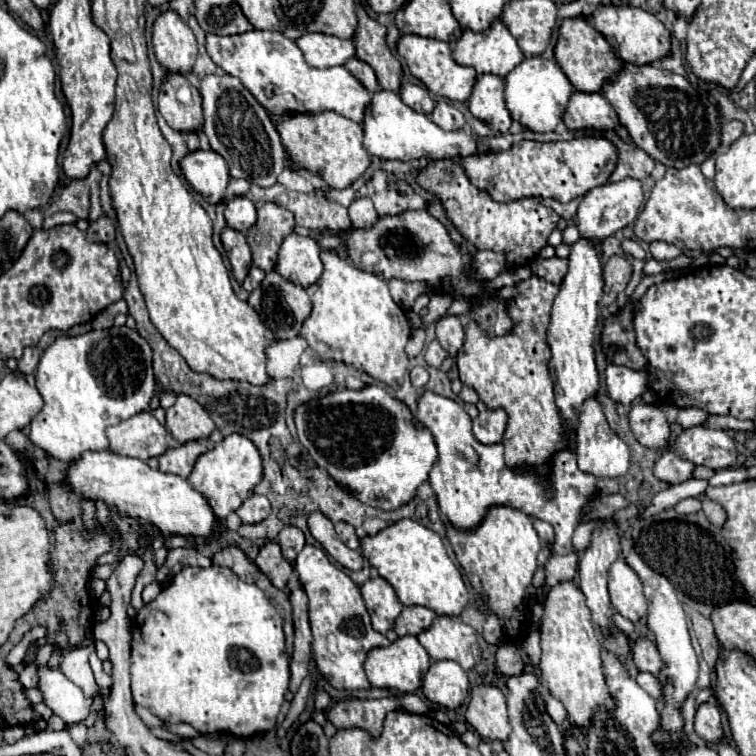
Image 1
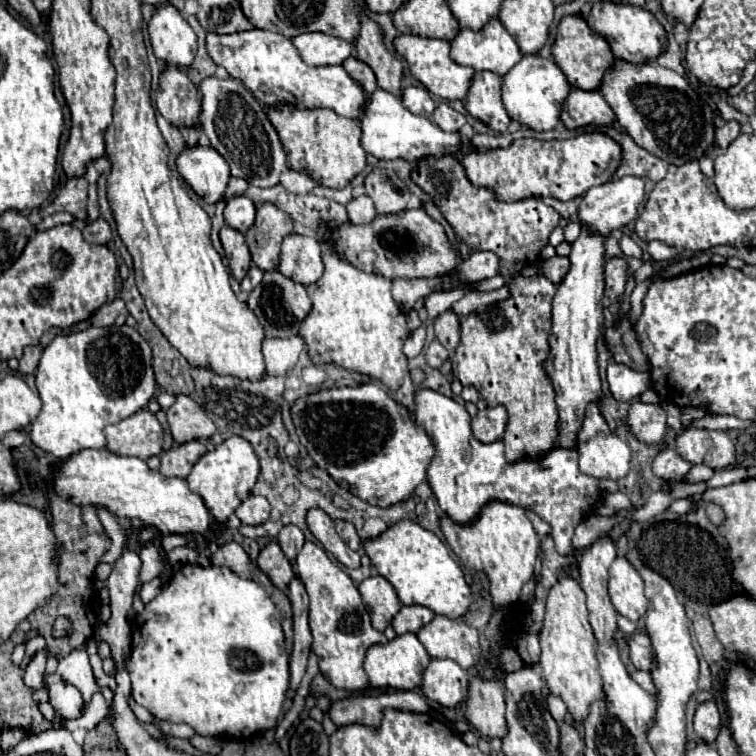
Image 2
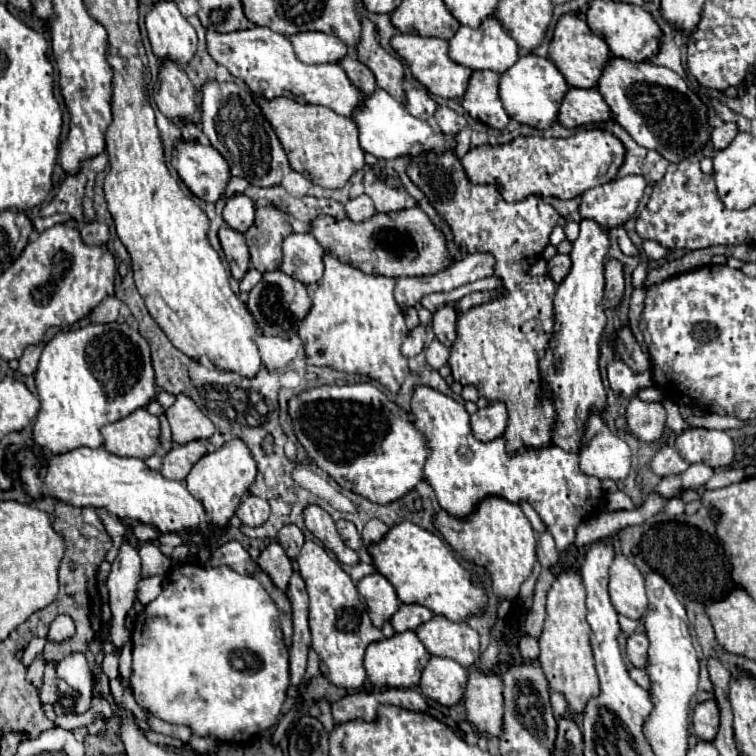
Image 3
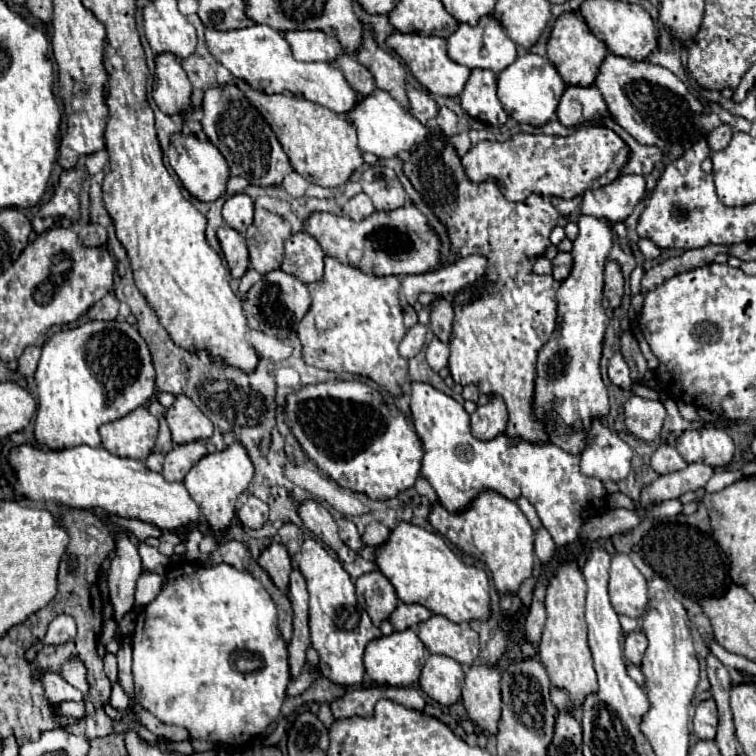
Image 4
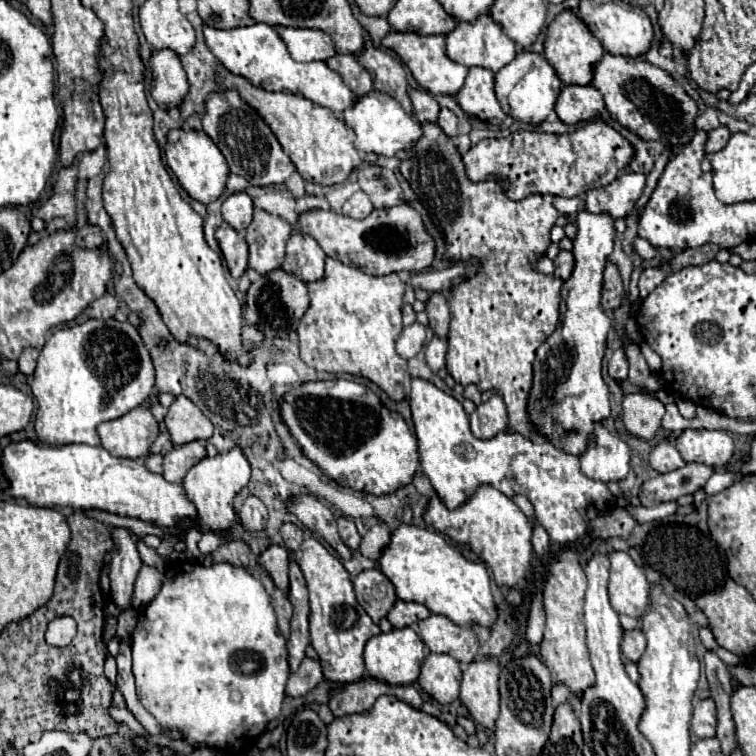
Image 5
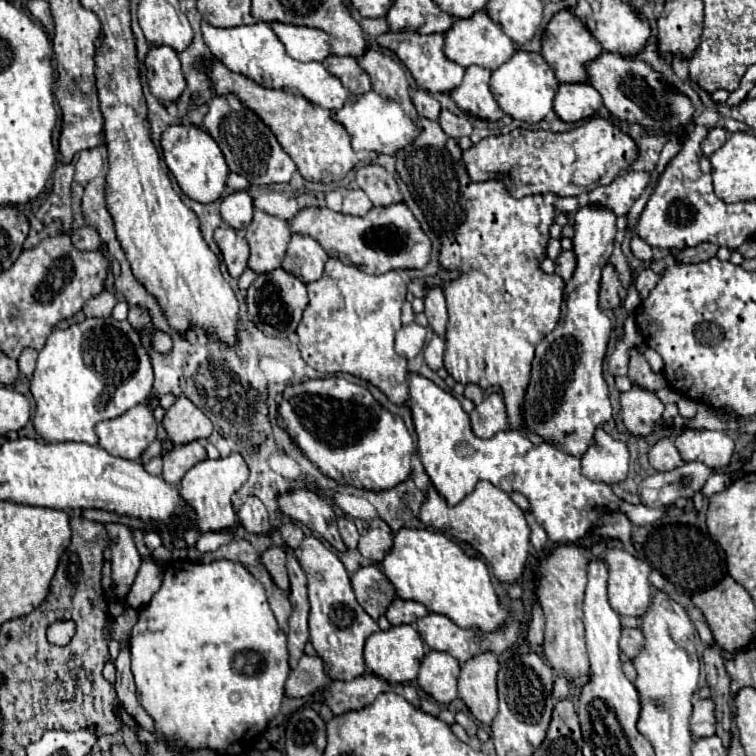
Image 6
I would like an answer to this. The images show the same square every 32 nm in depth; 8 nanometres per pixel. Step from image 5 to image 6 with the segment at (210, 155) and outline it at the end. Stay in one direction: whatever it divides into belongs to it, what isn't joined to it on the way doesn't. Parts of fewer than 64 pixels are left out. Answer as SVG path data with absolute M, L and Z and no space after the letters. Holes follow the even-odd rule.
M170 124L164 128L160 144L162 144L162 154L168 170L172 172L178 186L188 198L206 204L222 196L230 170L222 150L204 128L198 128L194 124Z

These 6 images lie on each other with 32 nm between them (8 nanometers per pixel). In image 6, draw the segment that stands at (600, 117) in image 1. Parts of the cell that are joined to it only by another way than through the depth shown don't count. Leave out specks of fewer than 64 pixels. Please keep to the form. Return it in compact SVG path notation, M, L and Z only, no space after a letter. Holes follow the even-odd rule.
M588 82L560 84L554 96L554 112L564 122L580 122L592 118L602 108L602 96Z

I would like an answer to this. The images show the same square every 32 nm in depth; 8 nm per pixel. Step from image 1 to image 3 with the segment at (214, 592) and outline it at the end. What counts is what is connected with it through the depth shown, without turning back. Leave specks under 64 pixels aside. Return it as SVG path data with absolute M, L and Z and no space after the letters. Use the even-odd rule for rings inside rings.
M184 562L176 568L172 568L172 572L168 574L168 582L164 586L164 590L160 592L160 596L156 600L152 600L148 604L148 608L140 614L138 624L132 630L132 654L134 654L134 662L132 662L132 694L136 698L136 702L148 710L150 714L158 716L160 720L166 720L170 724L184 724L192 730L192 734L196 736L210 736L212 740L218 742L228 742L228 744L240 744L244 742L248 736L258 734L268 730L270 726L276 724L276 718L280 716L280 708L282 702L286 700L286 690L290 686L290 672L288 672L288 650L282 640L282 632L280 632L280 624L278 624L278 608L274 606L272 598L266 594L266 590L262 588L262 584L248 576L248 574L238 574L234 570L230 570L228 566L198 566L192 562ZM150 606L164 606L164 616L156 616L152 614Z

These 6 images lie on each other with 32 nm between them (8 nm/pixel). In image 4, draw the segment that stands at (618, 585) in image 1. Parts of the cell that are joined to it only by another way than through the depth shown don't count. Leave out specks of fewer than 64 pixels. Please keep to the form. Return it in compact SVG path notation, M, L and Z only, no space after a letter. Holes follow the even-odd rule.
M612 554L610 566L610 602L618 614L640 618L648 604L648 582L634 566L628 554Z

